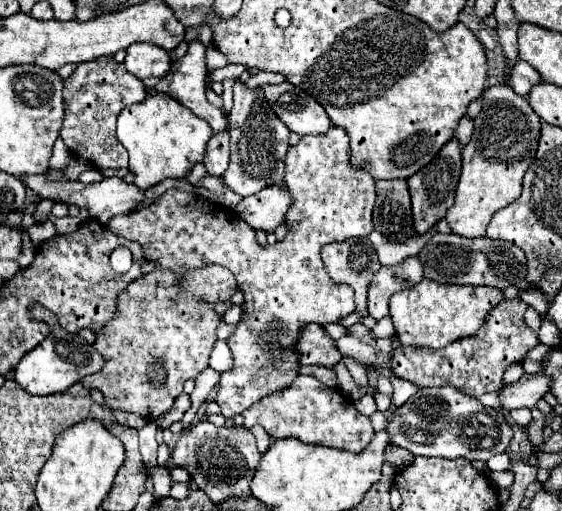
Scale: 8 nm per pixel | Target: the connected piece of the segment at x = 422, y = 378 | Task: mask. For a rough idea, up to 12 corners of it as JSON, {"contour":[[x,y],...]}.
{"contour":[[502,301],[476,335],[398,347],[390,369],[418,387],[498,391],[540,341],[528,305]]}

